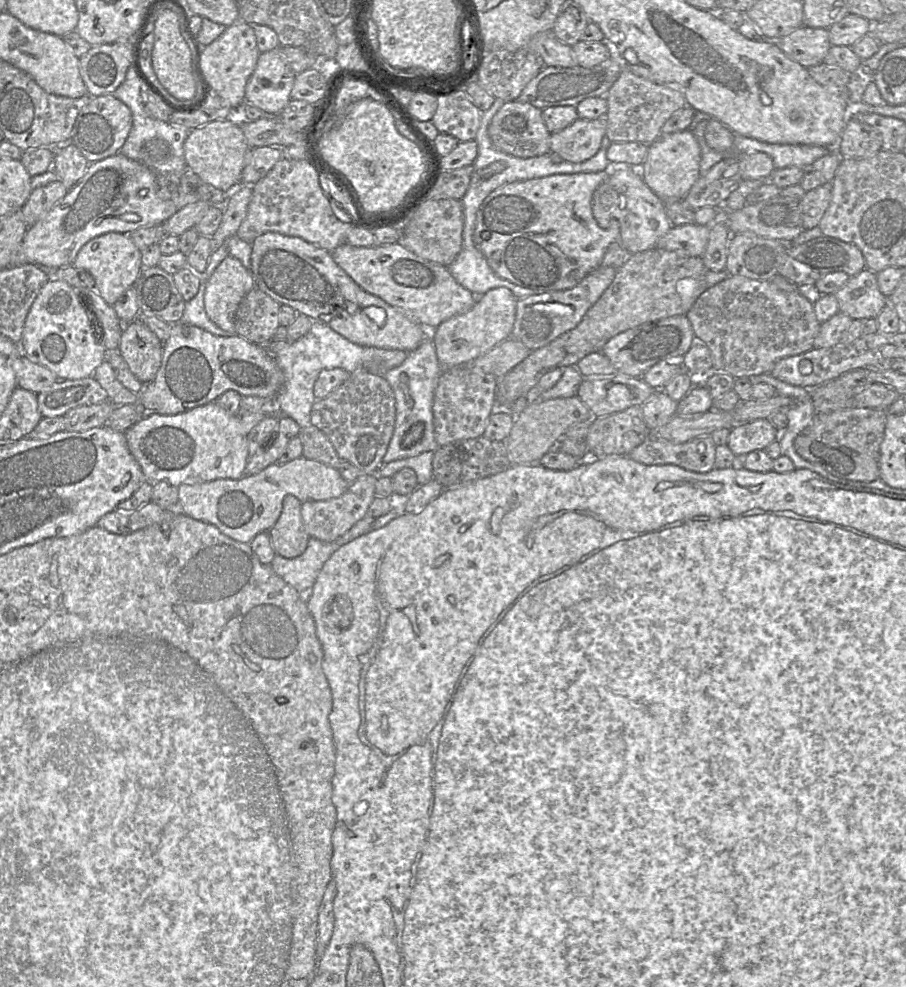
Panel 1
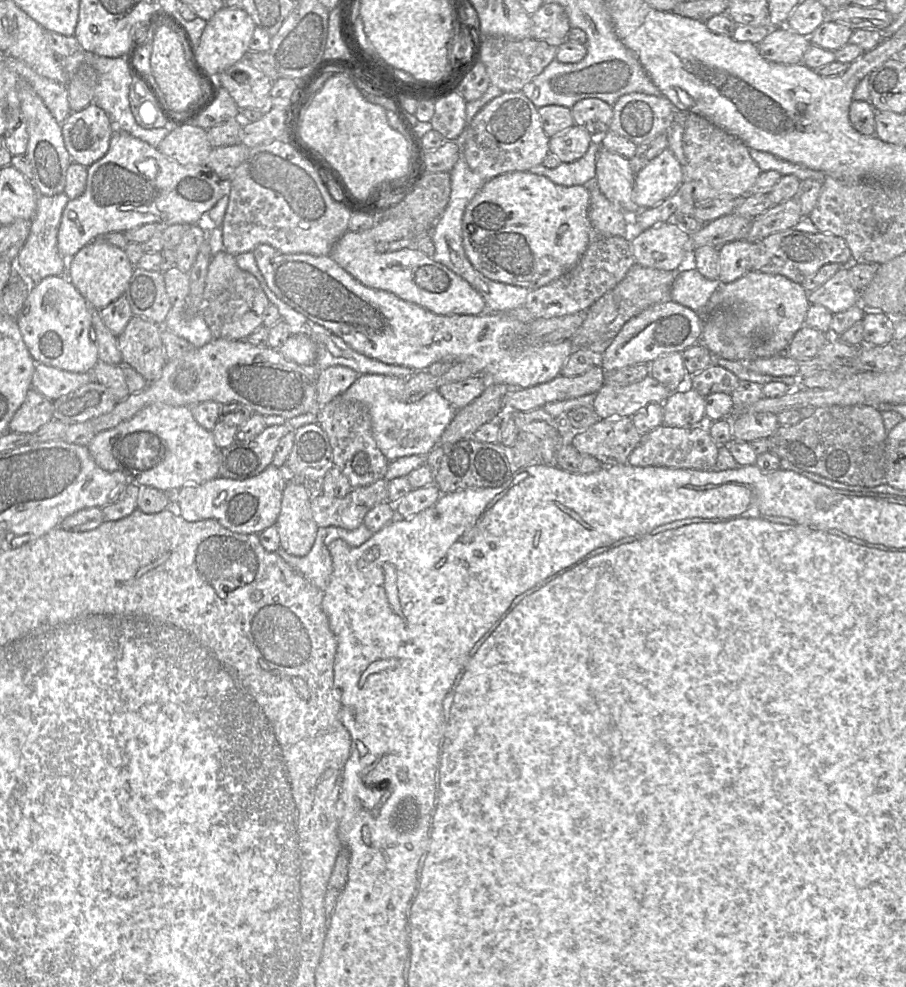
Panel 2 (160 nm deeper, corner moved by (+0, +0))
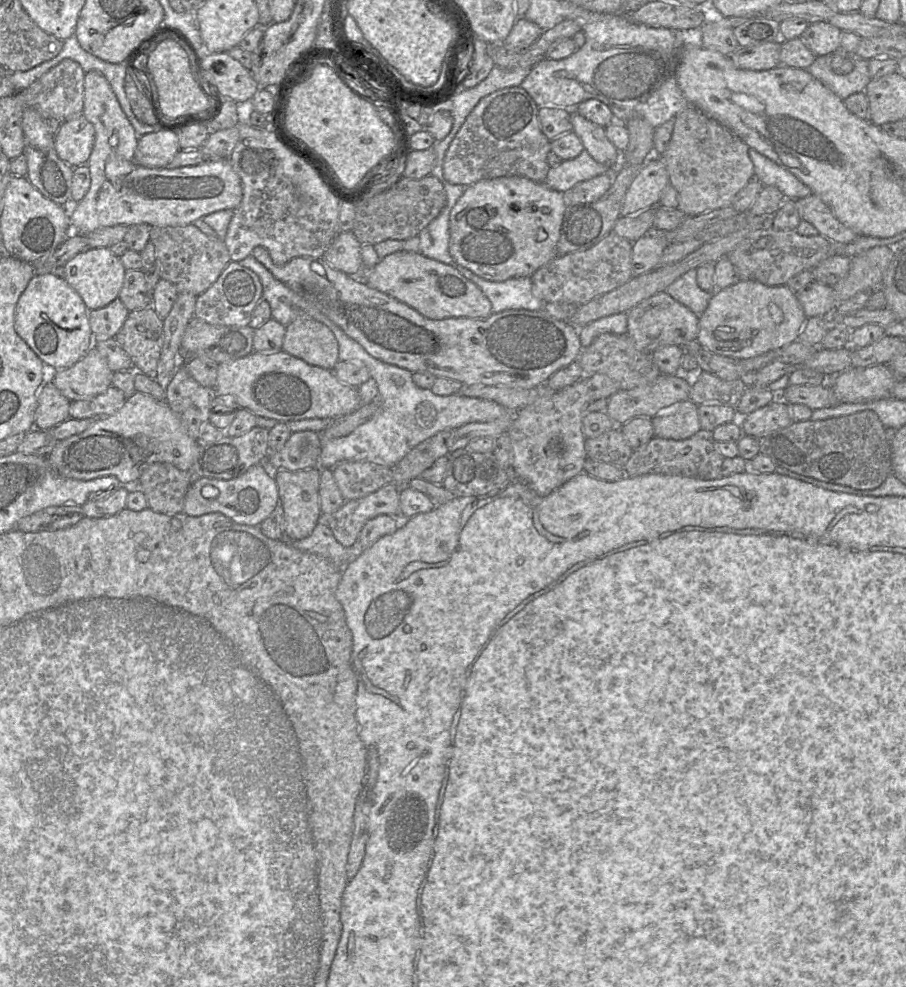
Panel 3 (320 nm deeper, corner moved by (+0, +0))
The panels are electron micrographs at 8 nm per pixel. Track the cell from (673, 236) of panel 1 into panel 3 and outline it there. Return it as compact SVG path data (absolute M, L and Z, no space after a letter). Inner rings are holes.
M652 229L632 244L632 274L638 276L660 267L664 250L669 245L664 232Z

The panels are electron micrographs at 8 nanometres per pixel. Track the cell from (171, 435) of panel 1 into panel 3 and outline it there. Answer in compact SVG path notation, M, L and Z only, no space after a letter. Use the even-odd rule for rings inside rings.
M135 391L114 414L98 418L80 434L57 441L47 458L56 472L66 478L93 480L114 476L122 485L132 486L142 471L156 462L190 471L197 457L198 446L198 440L187 434L165 400L156 400Z

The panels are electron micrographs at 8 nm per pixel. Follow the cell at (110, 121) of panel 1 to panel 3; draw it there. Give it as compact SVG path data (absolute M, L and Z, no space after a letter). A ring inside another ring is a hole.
M83 114L63 121L54 137L60 159L72 168L85 165L94 147L95 129Z

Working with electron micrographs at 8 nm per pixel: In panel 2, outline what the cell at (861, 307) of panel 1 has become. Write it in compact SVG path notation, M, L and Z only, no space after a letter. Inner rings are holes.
M841 267L829 280L808 293L810 304L826 307L832 314L843 312L860 303L860 291L855 290L848 276L848 267Z

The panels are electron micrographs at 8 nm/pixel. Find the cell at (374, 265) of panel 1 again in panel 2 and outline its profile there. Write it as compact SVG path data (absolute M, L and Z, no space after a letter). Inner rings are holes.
M368 230L364 231L364 232L347 231L335 243L334 247L331 250L330 256L340 267L342 267L345 271L347 271L350 275L352 275L357 281L362 283L364 286L373 288L373 289L390 292L390 293L396 295L397 297L399 297L400 299L402 299L406 302L410 302L410 303L416 304L418 306L421 306L434 314L438 314L438 315L478 315L478 314L484 313L487 310L486 301L484 300L483 296L475 288L473 288L469 284L469 282L467 282L461 276L454 273L448 267L444 266L441 263L434 261L430 257L428 257L425 253L420 251L419 249L403 248L401 250L397 250L394 252L380 253L376 250L375 243L376 242L368 235Z

